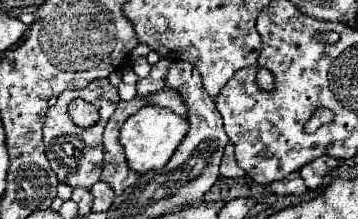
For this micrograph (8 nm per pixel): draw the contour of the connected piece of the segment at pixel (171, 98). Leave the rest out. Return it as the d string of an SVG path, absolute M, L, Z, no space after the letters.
M162 88L160 92L156 92L156 94L152 94L152 96L146 96L146 102L152 104L152 106L170 108L174 114L186 118L186 104L184 104L180 92L172 90L172 88Z

